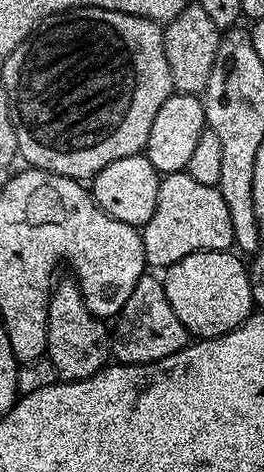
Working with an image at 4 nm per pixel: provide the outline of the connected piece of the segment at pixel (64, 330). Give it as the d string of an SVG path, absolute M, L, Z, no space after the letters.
M67 279L55 286L48 296L47 360L56 369L57 378L65 381L84 381L93 377L110 361L110 329L101 318L86 307L84 292L75 280Z

